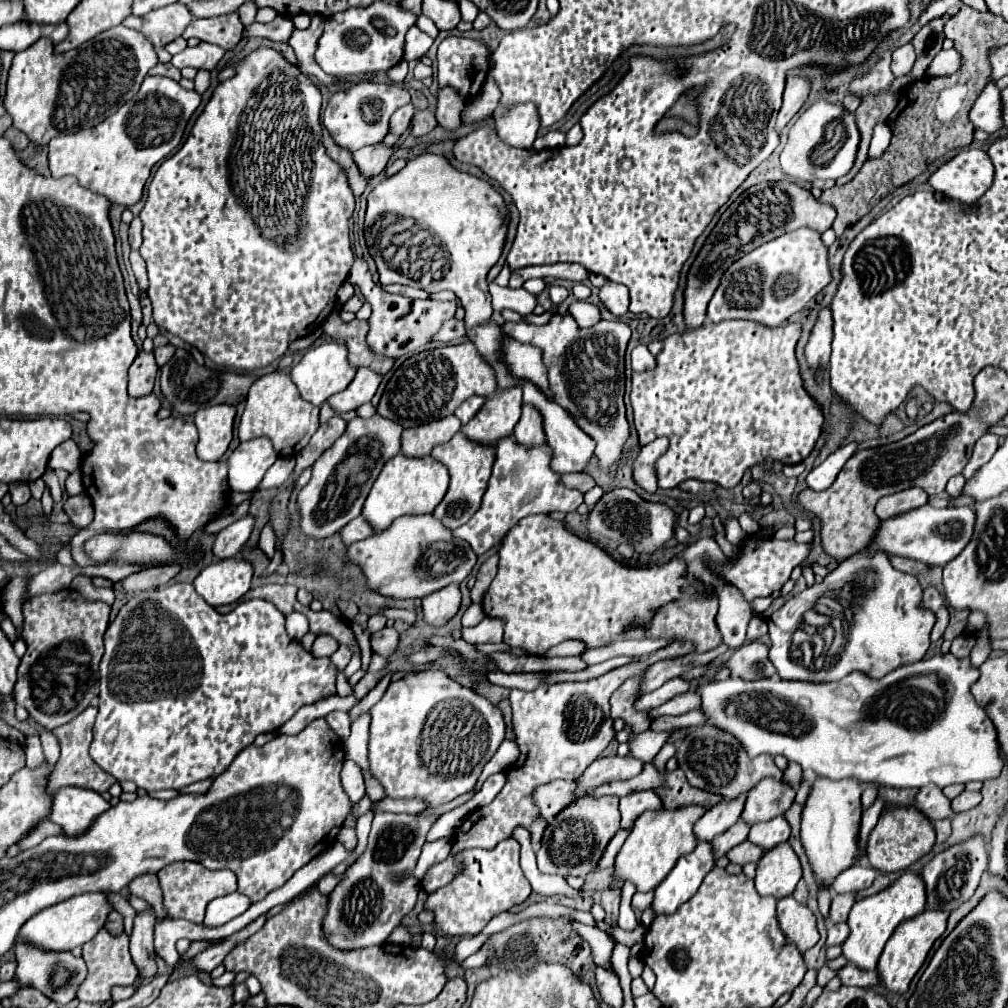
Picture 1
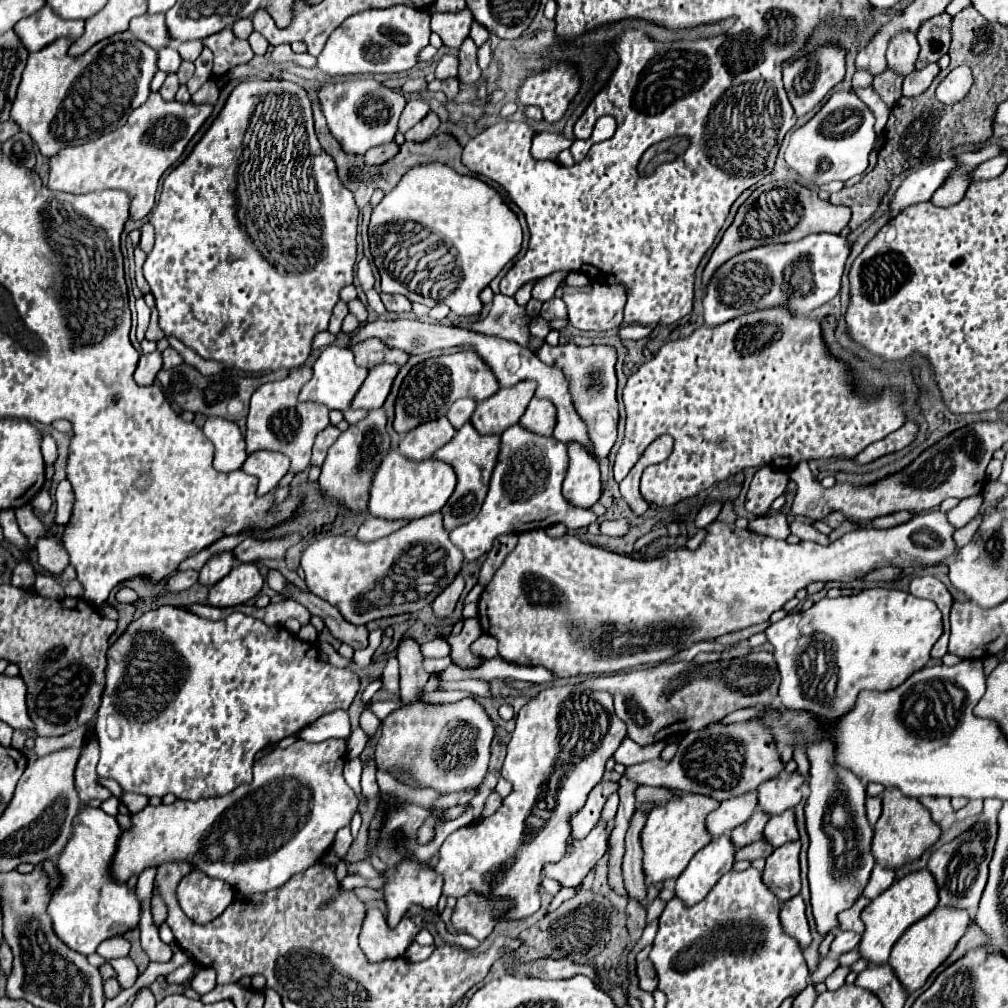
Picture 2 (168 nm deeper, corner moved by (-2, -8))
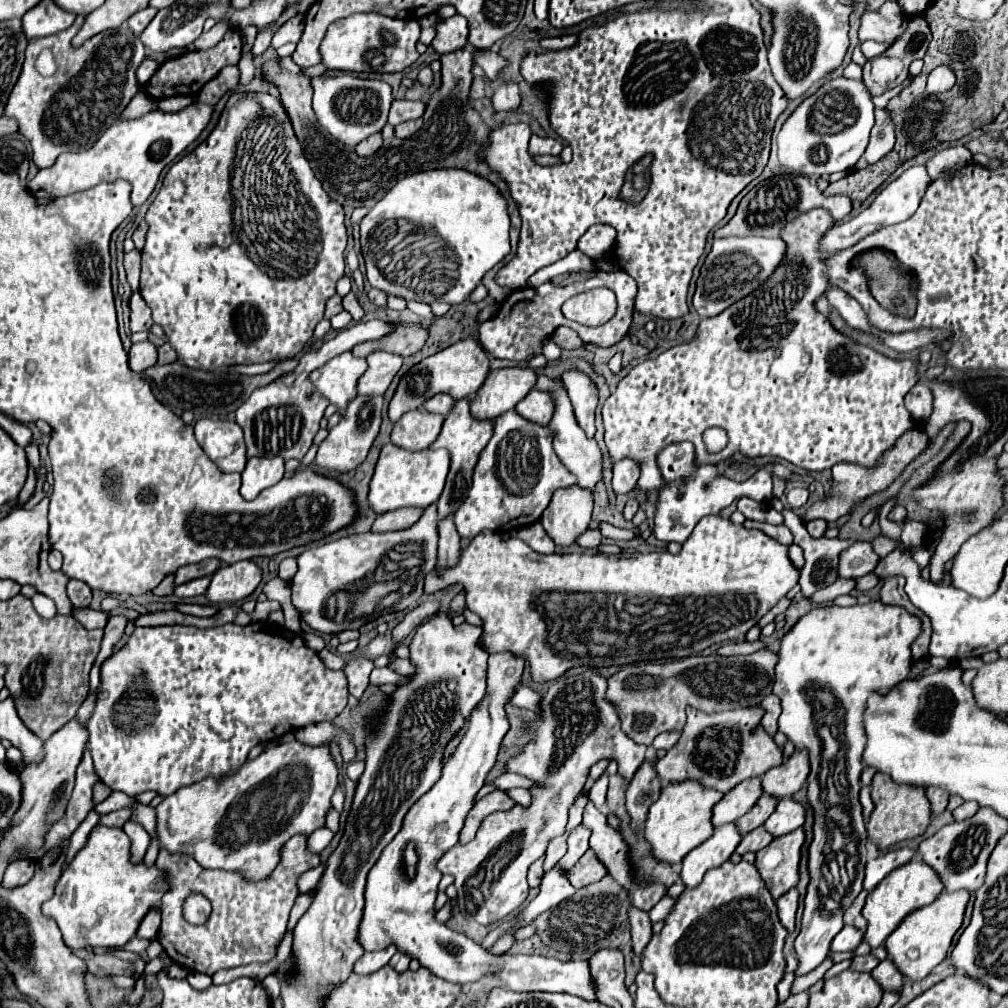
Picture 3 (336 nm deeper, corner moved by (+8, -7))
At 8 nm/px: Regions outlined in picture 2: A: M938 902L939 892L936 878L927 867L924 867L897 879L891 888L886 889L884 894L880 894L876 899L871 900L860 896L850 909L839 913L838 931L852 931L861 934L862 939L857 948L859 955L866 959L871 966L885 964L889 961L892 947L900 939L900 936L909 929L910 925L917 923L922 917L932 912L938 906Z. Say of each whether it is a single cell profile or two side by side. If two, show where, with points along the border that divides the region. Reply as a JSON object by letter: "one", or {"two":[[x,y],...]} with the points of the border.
{"A":{"two":[[871,900],[860,913],[861,921],[864,925],[862,934]]}}

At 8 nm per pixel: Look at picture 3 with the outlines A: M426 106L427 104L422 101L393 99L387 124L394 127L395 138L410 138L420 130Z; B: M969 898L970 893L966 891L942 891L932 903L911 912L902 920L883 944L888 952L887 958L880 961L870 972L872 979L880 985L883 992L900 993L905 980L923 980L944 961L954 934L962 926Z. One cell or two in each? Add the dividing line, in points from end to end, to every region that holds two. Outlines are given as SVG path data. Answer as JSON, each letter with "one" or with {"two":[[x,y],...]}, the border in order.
{"A":{"two":[[421,118],[401,121],[394,127]]},"B":{"two":[[887,958],[895,968],[906,979]]}}

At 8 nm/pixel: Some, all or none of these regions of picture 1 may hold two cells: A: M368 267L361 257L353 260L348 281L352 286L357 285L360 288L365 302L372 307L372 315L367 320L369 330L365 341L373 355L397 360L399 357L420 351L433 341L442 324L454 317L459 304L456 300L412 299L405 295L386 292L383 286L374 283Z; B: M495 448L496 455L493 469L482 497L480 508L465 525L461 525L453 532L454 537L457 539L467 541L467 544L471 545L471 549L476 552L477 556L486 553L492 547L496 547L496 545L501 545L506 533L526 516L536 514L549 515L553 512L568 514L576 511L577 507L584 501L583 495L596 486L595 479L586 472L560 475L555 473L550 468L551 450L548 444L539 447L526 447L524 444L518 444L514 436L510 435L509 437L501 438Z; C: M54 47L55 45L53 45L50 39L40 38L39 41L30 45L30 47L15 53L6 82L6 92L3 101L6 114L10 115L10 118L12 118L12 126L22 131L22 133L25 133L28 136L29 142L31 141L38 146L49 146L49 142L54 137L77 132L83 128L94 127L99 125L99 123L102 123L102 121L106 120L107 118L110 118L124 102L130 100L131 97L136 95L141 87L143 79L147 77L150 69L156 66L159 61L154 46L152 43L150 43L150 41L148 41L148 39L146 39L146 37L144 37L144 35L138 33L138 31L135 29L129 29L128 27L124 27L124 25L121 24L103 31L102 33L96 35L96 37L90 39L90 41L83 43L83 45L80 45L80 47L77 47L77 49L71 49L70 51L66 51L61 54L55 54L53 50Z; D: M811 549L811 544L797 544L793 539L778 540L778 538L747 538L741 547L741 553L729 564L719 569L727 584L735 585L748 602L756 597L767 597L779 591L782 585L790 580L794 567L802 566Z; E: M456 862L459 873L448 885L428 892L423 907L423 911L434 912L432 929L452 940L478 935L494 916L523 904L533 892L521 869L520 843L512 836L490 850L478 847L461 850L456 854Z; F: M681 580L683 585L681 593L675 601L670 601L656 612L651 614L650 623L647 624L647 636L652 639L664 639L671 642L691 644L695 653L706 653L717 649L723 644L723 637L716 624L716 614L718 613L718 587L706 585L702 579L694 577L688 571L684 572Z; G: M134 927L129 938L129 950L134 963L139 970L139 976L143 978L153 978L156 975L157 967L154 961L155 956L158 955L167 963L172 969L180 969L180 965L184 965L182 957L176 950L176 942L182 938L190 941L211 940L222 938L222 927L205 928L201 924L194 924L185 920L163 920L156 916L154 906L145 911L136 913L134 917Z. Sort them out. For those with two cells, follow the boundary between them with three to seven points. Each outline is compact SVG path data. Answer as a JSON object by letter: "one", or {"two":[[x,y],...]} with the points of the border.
{"A":"one","B":{"two":[[559,475],[559,480],[562,483],[570,488],[577,488],[583,494]]},"C":"one","D":"one","E":"one","F":"one","G":{"two":[[158,917],[154,924],[152,940],[156,954]]}}

